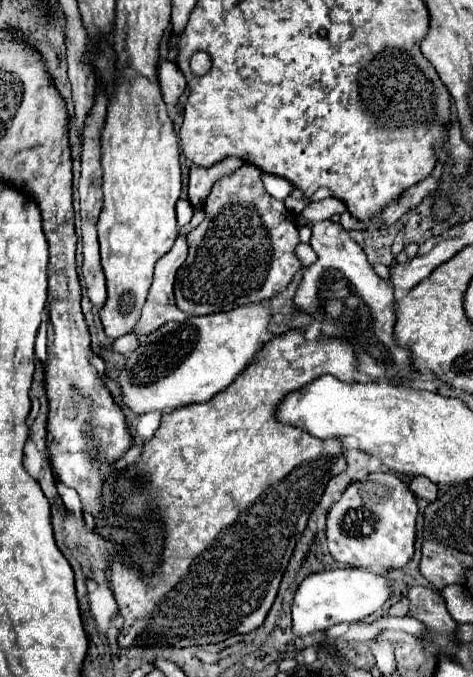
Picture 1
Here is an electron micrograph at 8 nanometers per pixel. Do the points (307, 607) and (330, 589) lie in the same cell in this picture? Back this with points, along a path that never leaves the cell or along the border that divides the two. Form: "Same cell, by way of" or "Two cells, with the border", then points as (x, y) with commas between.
Same cell, by way of (315, 597)

